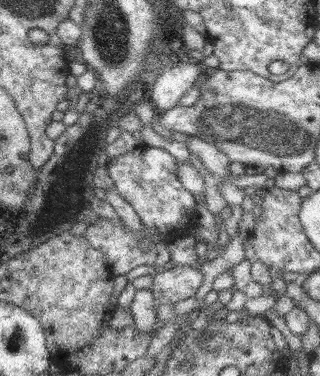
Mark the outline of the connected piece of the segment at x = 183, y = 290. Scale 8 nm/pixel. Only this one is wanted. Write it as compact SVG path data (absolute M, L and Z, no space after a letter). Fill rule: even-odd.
M173 266L153 277L151 291L155 300L154 308L159 305L174 306L181 300L193 298L203 282L199 269L188 266Z

